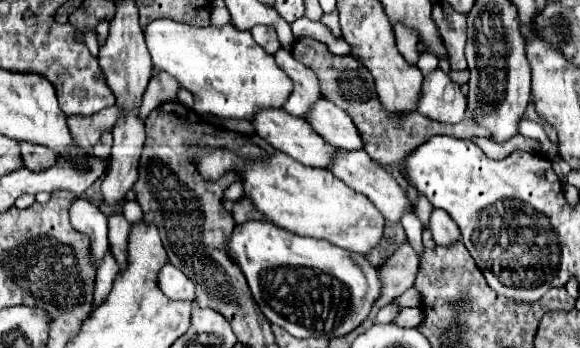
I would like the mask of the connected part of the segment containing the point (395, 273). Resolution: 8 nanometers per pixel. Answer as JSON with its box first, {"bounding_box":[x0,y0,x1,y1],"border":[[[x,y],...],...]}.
{"bounding_box":[371,244,419,318],"border":[[[401,244],[397,252],[387,260],[387,264],[379,270],[379,276],[383,280],[383,296],[379,298],[379,304],[375,304],[375,312],[371,312],[371,318],[375,318],[379,308],[383,308],[413,286],[417,270],[419,258],[415,256],[415,252],[411,252],[411,246]]]}

